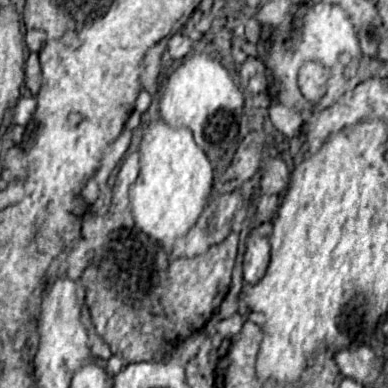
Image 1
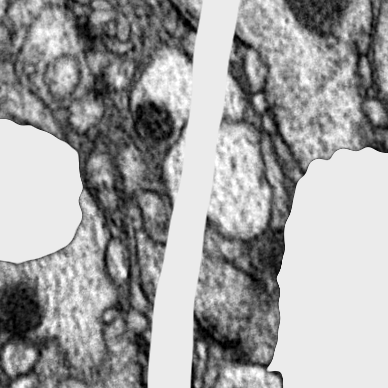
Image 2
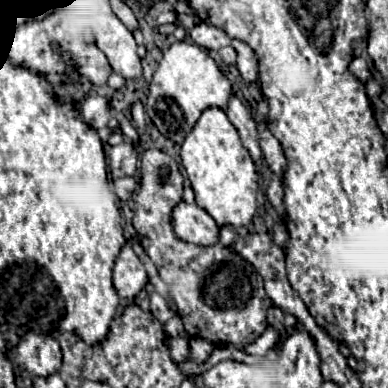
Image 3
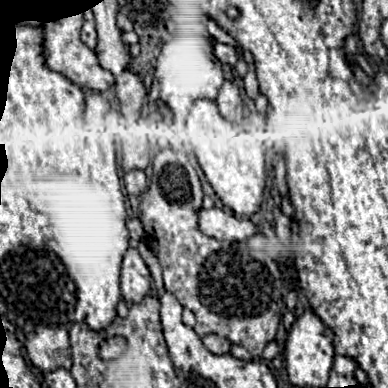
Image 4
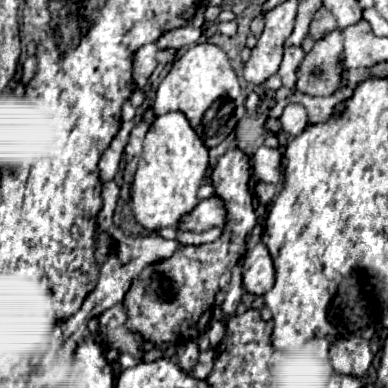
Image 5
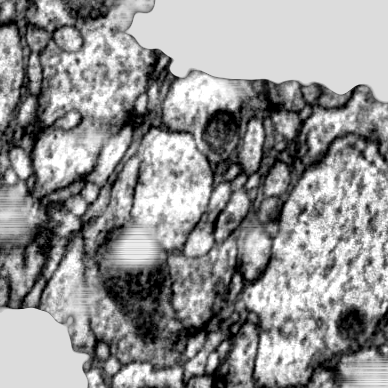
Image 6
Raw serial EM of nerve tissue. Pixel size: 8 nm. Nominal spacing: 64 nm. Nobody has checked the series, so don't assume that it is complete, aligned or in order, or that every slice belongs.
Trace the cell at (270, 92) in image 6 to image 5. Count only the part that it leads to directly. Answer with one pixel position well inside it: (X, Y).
(325, 58)

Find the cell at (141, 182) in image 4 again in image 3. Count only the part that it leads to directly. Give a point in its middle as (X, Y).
(124, 187)

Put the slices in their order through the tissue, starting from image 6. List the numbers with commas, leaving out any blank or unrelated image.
6, 1, 2, 5, 3, 4

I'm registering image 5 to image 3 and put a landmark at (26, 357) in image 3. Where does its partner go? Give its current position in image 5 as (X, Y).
(361, 357)

